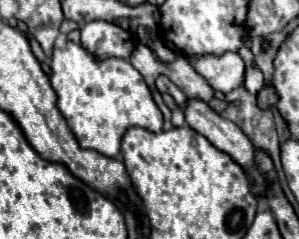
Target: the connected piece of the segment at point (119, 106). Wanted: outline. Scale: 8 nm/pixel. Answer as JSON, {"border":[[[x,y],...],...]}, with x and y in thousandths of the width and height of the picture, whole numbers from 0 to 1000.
{"border":[[[221,176],[214,201],[187,201],[181,234],[174,234],[174,318],[167,318],[167,351],[194,402],[194,460],[214,485],[214,502],[227,510],[227,536],[241,544],[247,577],[261,586],[261,603],[288,628],[321,628],[341,653],[381,661],[401,636],[401,586],[415,569],[415,552],[441,527],[475,527],[502,552],[535,552],[542,544],[542,469],[528,460],[522,427],[508,418],[508,393],[482,343],[482,326],[468,318],[468,301],[455,301],[455,285],[408,243],[361,243],[348,259],[321,259],[308,226],[281,218],[281,201],[268,184],[247,176]]]}

